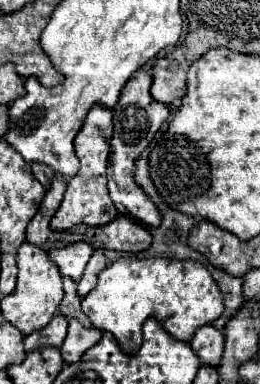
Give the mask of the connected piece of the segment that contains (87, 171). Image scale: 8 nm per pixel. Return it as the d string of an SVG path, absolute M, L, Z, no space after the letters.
M94 106L92 112L88 112L84 126L74 138L74 152L80 160L80 172L68 182L64 200L56 214L52 216L52 230L68 230L76 224L86 226L104 226L112 222L118 212L112 204L112 198L108 196L106 188L106 168L108 168L108 156L110 156L110 140L112 140L112 110L104 106Z

